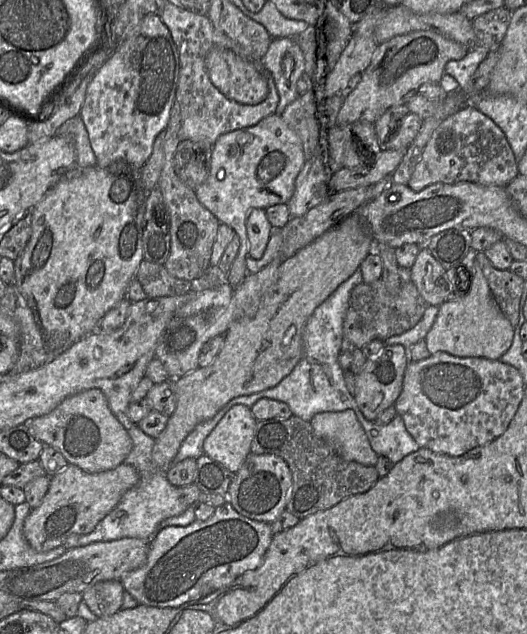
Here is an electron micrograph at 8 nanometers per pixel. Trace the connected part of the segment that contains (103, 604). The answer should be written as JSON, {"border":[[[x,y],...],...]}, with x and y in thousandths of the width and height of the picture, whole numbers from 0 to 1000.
{"border":[[[228,915],[190,916],[156,934],[156,946],[186,973],[205,973],[231,961],[235,926]]]}

